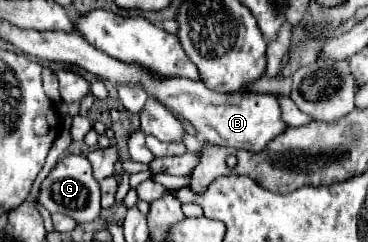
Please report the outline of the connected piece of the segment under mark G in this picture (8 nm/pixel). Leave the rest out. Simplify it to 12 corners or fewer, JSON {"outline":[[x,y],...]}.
{"outline":[[84,155],[42,181],[40,203],[76,223],[100,215],[100,185]]}

